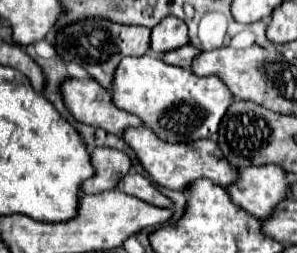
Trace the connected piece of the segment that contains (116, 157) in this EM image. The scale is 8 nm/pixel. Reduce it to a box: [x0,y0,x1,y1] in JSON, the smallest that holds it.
[83,147,131,193]

